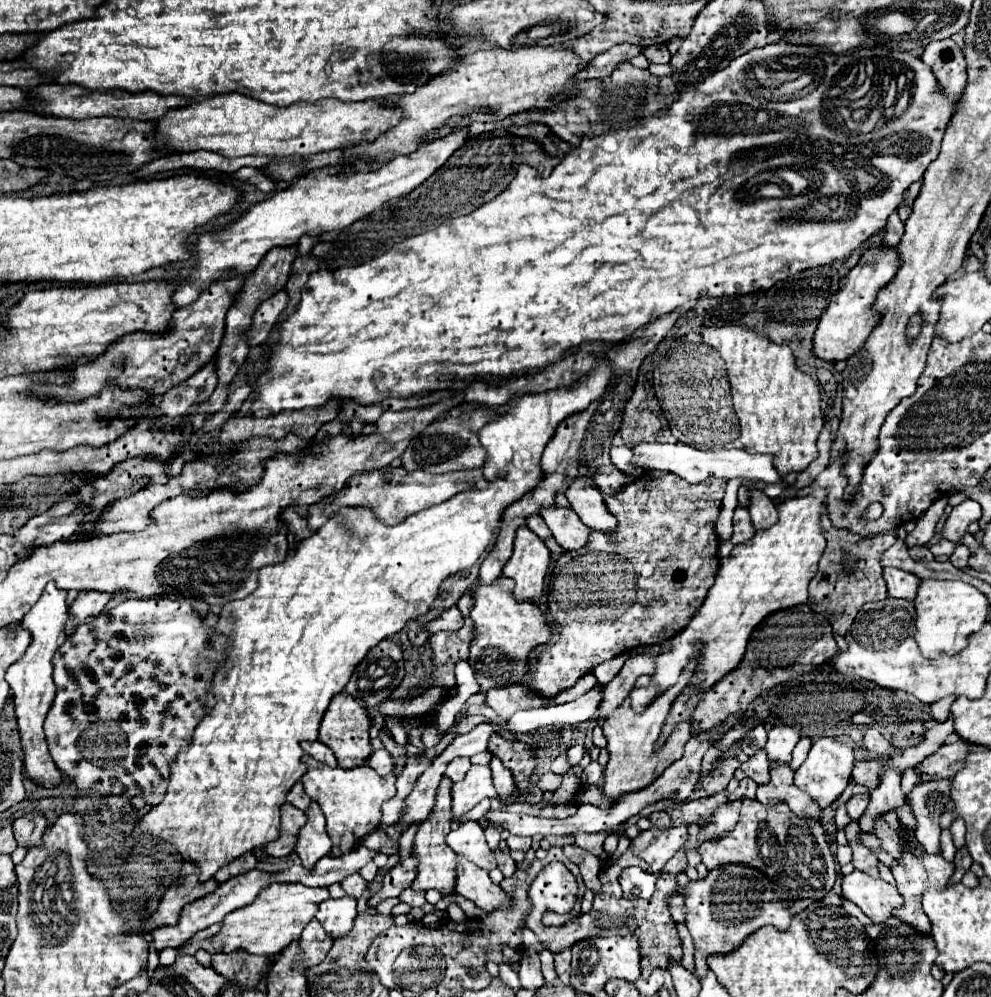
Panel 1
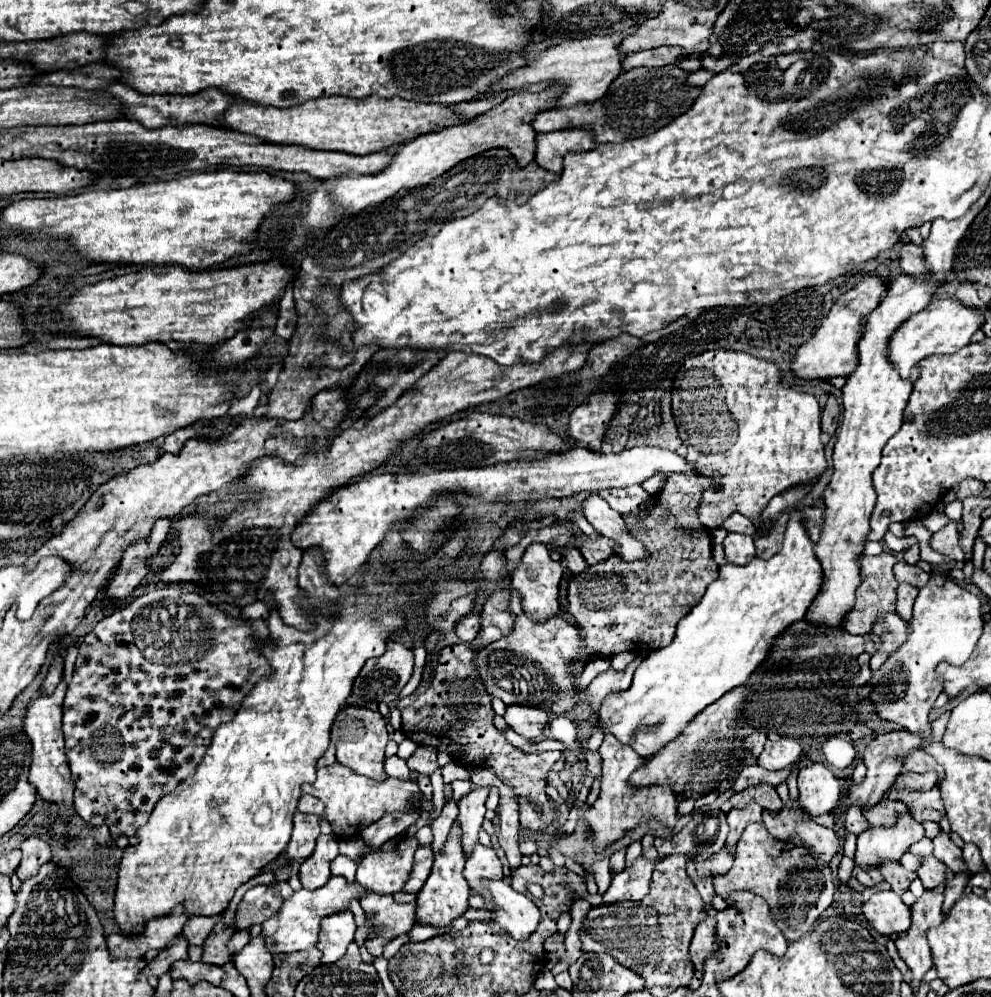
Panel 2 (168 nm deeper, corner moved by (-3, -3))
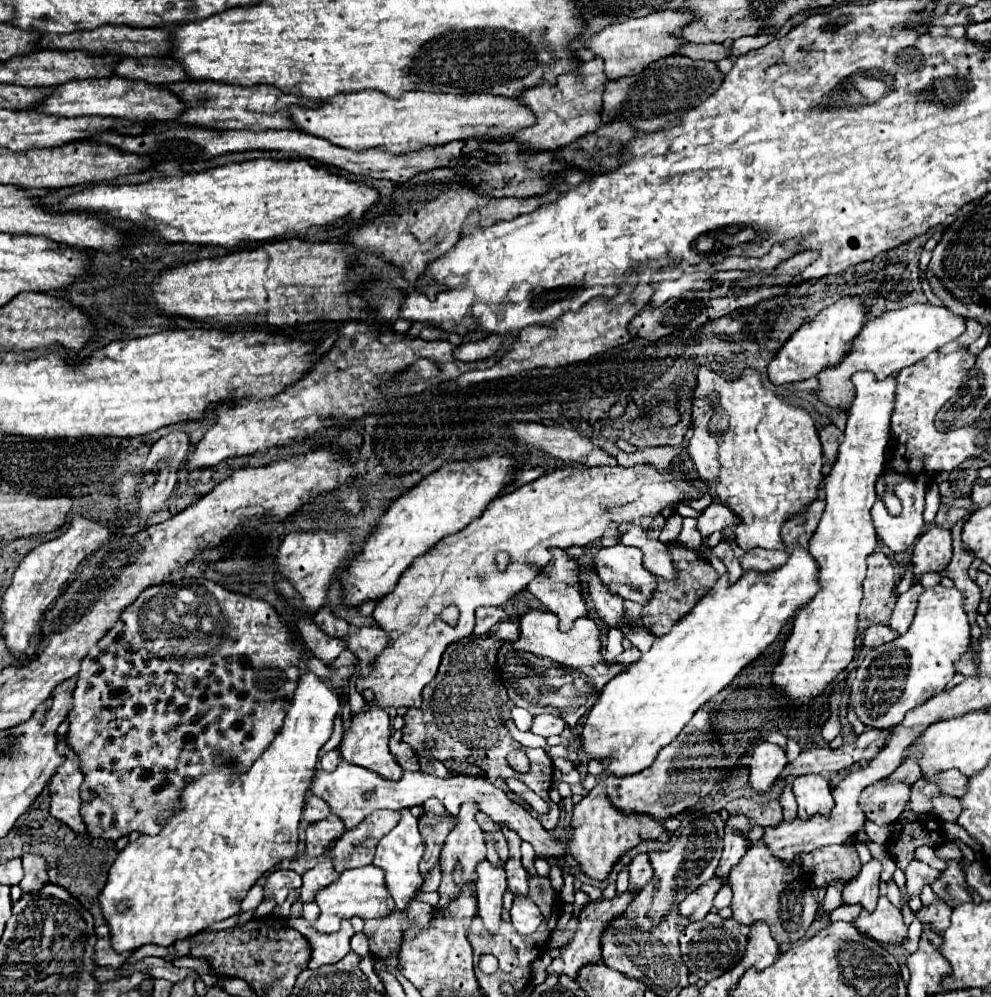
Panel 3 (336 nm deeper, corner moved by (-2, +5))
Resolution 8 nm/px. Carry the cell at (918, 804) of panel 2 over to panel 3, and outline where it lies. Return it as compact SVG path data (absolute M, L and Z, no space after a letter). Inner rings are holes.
M939 795L935 797L933 801L933 813L943 819L943 821L949 821L949 823L955 823L961 815L961 801L955 799L955 797L949 797L949 795Z

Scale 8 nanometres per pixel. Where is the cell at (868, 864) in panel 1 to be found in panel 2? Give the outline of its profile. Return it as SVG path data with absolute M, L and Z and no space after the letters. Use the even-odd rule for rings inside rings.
M882 863L880 867L880 873L882 873L882 877L884 877L884 881L886 883L890 883L890 887L892 887L892 891L894 893L902 893L902 891L906 891L908 887L910 887L910 881L916 877L916 873L908 873L900 863Z

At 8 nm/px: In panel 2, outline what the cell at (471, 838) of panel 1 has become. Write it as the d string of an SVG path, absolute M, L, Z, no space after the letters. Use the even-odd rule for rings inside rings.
M476 843L472 853L466 857L466 867L464 867L464 877L468 879L470 887L476 889L476 893L488 897L484 889L480 889L480 879L502 879L502 863L492 847L486 847L482 843Z

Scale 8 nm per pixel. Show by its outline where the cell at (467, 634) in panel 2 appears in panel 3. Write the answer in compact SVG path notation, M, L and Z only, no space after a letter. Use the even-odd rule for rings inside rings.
M479 607L477 609L477 625L475 625L475 635L487 633L495 623L507 621L509 615L503 611L503 607Z

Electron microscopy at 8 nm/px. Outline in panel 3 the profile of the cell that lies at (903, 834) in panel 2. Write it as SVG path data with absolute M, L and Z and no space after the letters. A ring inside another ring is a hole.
M871 859L867 865L861 867L859 875L851 879L843 889L843 905L861 905L869 913L875 911L877 899L879 899L879 873L881 863L877 859Z

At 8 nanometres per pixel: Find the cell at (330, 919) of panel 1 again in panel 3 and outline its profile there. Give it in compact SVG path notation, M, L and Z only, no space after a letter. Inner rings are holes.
M288 917L284 919L284 925L293 927L303 937L307 937L307 941L311 943L313 953L311 953L309 969L319 969L321 965L341 961L351 951L349 941L355 935L355 931L351 927L351 921L341 921L341 929L335 931L335 933L319 933L303 917L299 917L299 919Z

